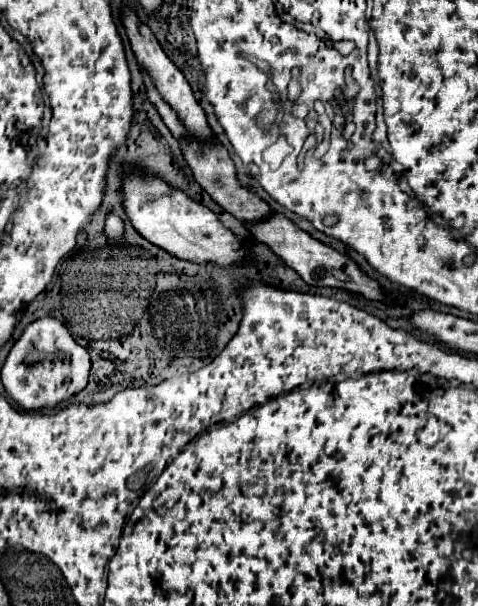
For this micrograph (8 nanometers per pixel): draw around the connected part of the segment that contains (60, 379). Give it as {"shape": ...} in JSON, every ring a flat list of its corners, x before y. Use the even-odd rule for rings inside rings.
{"shape":[[45,316,31,322,21,338,13,344,1,370,1,382,5,386,5,392,23,410,37,412,43,408,51,410,81,392,89,382,89,372,89,352,73,340,69,330,57,318]]}

